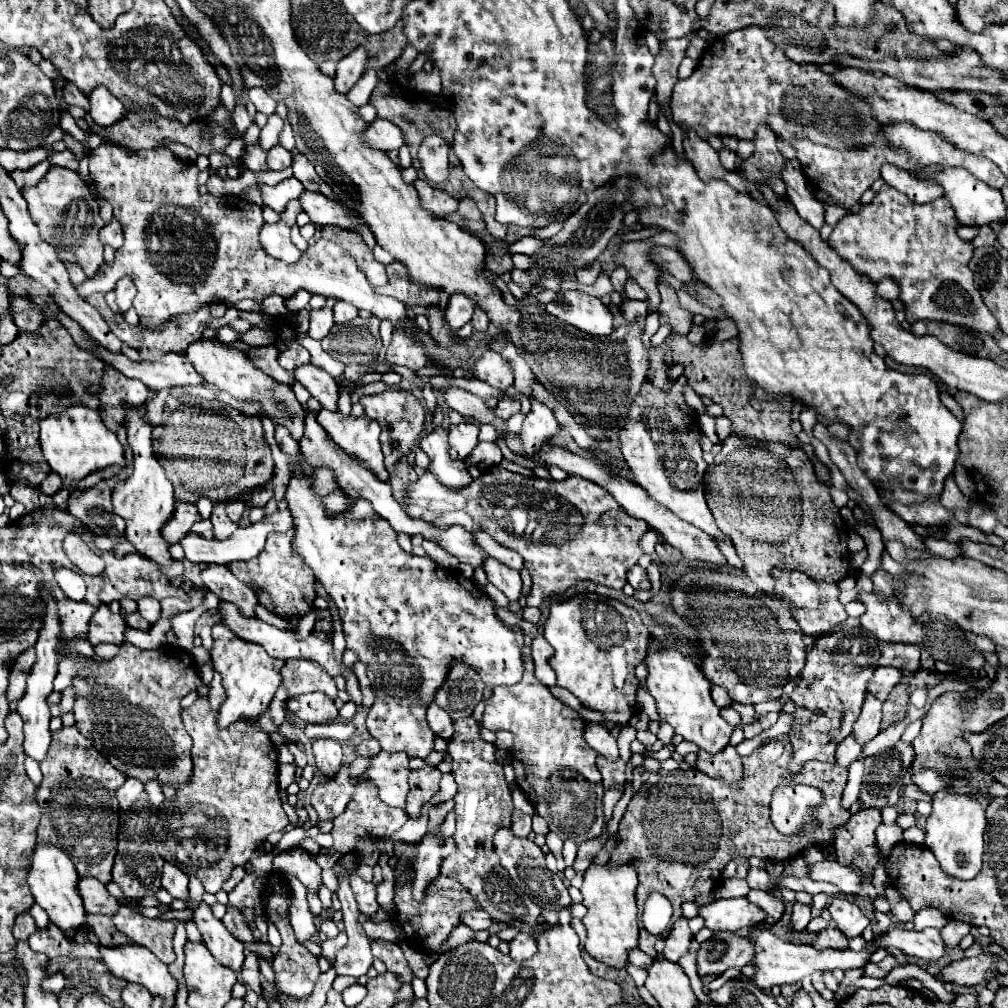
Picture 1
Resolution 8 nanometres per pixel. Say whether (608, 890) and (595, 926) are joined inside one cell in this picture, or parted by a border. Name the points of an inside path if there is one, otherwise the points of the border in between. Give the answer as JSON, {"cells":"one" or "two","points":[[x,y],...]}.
{"cells":"one","points":[[601,908]]}

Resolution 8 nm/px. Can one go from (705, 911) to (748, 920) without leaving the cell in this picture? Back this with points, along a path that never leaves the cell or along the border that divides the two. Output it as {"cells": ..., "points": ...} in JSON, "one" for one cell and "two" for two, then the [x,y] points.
{"cells":"one","points":[[727,918]]}

